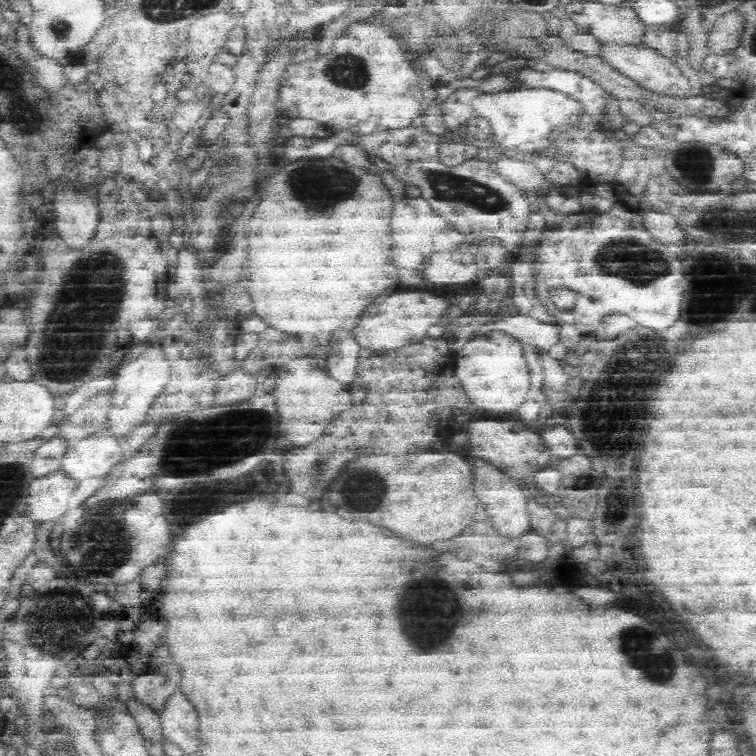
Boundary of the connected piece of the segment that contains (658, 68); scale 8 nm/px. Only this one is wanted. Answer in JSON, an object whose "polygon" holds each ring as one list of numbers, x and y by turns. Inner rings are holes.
{"polygon":[[643,42,637,45,601,44,599,57,638,86,652,92,674,98,693,96,694,93,698,93,698,81,685,68,672,63,669,58,662,56,662,53,658,53]]}

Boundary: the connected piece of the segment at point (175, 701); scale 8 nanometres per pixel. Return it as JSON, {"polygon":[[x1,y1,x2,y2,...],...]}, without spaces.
{"polygon":[[176,692,160,712,161,732,184,754,198,750,198,716,192,704]]}

